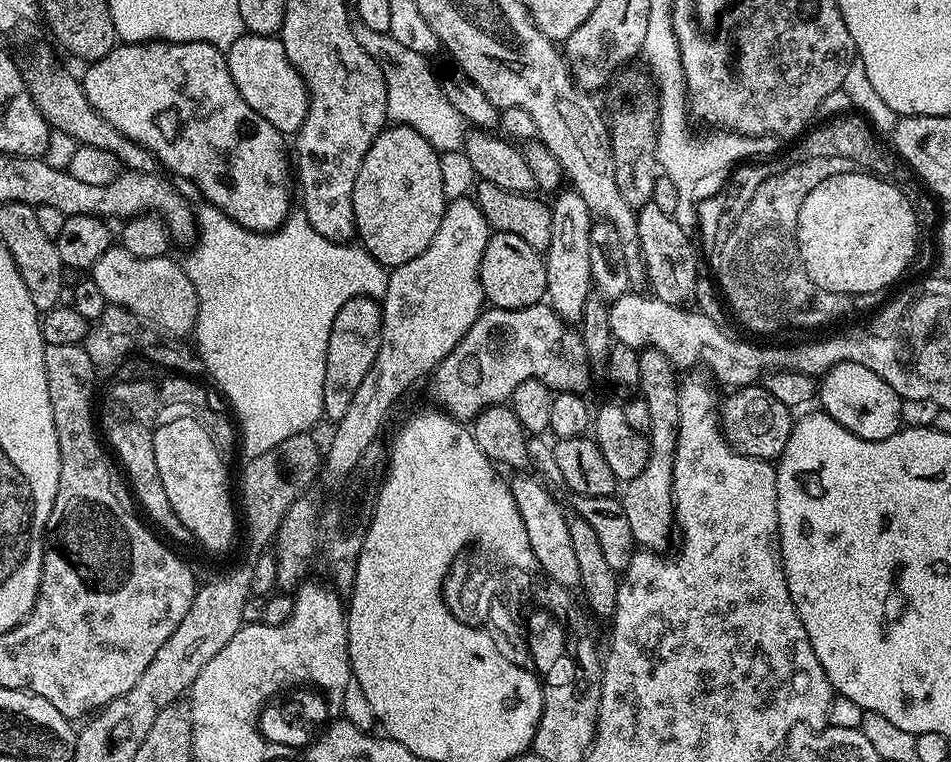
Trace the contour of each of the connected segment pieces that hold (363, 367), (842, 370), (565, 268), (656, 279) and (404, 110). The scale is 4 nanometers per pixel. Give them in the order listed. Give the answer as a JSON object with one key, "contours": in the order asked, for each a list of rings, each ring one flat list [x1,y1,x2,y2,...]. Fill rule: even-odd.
{"contours":[[[355,296,338,310,334,318,334,326,330,330,330,338,326,346,326,378,324,379,324,416,329,421,340,420,346,410,350,410,350,402,354,402,354,394,358,394,358,386,362,386,362,378,374,366,374,358,380,353,380,331,384,314,381,305,371,296]],[[858,362,836,364,818,380,819,407,827,416,834,418,834,422,863,440,890,438,890,434,900,431,901,399,886,381,874,374,874,370,858,366]],[[560,190,551,201,552,222,550,246,544,256,546,266,546,300,550,307,568,321,579,325,584,314,586,298,594,291,590,274,590,230,594,223,592,211,586,206,582,194,574,190]],[[650,203,646,205,645,208,639,209,638,215,636,217,636,221,638,222,638,238,640,239,640,253,642,254,642,258,644,259,644,269,646,270,646,274,648,275,647,285,652,289,650,289,651,295,655,297,657,300,661,300,662,302,666,302,667,304,679,304,681,306,687,305,689,302,688,299,691,298,692,295,696,292,696,248,692,245,692,240,689,233,682,226,678,226,678,222,675,218,673,218,669,213,663,212,662,210,658,210,658,206,654,203]],[[357,23,354,29,362,50,366,50,366,54,370,54,374,62,378,62,384,75,389,121,413,128,441,154,459,153,466,139,466,122,458,114,458,110,450,106,446,94,440,88,437,73,432,73,432,68,428,65,429,57,402,46,402,42,398,42,387,32,370,30,361,23]]]}

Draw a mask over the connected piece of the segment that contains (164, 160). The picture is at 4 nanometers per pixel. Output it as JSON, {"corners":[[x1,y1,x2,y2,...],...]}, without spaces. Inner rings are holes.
{"corners":[[153,40,142,44,120,42,117,43,114,50,110,50,110,54,106,54,100,60,91,61,85,68,88,69,85,70,84,76,82,75,82,85,90,106,114,130,141,144,146,150,150,150,150,154,156,156,156,161,160,164,161,169,167,170,169,168,173,172,173,174,171,173,173,177,181,176,182,179,189,180,205,196,203,199,207,203,217,207,218,210,228,215,234,222,240,223,244,228,256,232,275,232,276,229,281,228,290,215,288,207,292,204,292,196,288,193,290,152,289,149,288,152,284,149,285,133,274,130,274,126,270,126,270,122,266,122,266,118,262,118,262,114,250,110,246,98,242,98,242,94,238,94,238,86,234,86,234,78,230,74,227,55,221,49,210,46,206,42,178,42,177,44,169,44,167,40]]}

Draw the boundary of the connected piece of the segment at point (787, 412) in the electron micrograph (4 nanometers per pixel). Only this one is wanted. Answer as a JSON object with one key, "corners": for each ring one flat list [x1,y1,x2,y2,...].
{"corners":[[740,386,725,398,719,405,720,431,725,440,743,456,755,460,779,461,786,450,786,442,790,442,790,434,794,423,793,409,788,408,774,394,770,394,763,386]]}

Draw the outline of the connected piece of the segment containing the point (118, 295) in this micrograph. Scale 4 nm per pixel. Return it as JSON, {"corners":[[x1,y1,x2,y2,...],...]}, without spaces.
{"corners":[[113,246,91,268,90,279,96,283,98,290,102,290,109,304,117,304,130,310,141,320,173,338,188,338,196,330,198,294,183,267,168,259,167,255,162,255,139,260,131,256,125,248]]}

